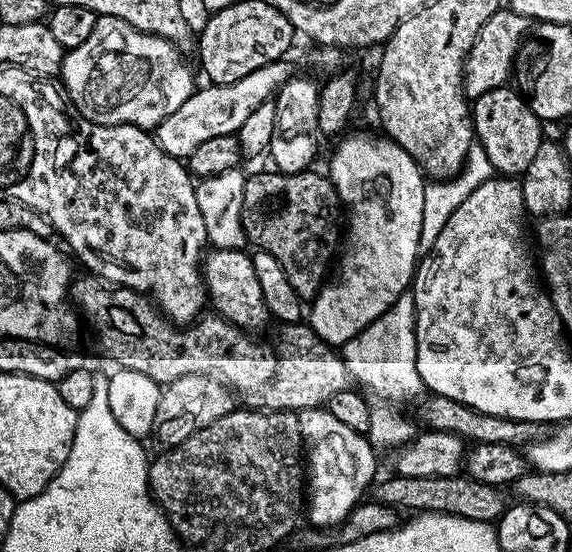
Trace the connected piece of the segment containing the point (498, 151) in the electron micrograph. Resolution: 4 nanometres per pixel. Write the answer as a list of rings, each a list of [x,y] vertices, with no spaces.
[[[508,85],[483,92],[483,96],[472,99],[471,117],[476,145],[487,152],[487,160],[491,160],[494,171],[503,176],[524,174],[527,164],[535,160],[535,152],[539,152],[543,123],[535,116],[535,112],[531,112],[520,93]]]

